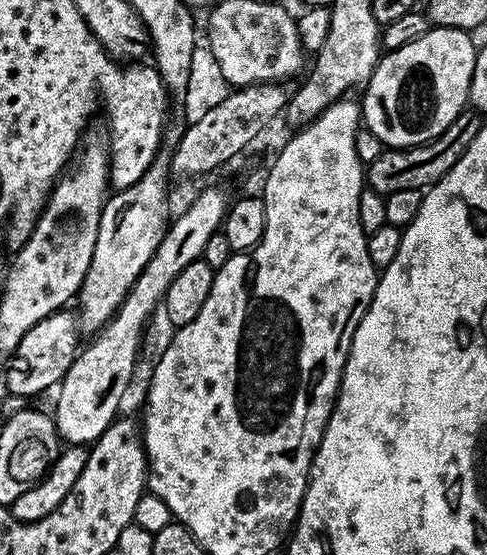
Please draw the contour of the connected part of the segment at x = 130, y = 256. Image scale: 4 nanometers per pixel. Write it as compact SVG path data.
M169 121L164 127L164 137L160 151L150 164L150 168L146 168L146 172L133 186L127 186L124 190L116 190L104 203L101 223L98 225L97 244L94 246L93 259L90 261L89 271L86 272L85 280L78 295L78 303L80 302L78 326L83 333L85 330L88 336L95 335L114 317L117 308L123 304L124 297L130 292L134 280L138 280L142 268L146 268L146 264L150 264L150 256L154 256L158 244L164 239L164 231L170 225L170 214L168 218L168 178L170 179L172 169L172 151L182 140L184 128L185 123L183 121Z

